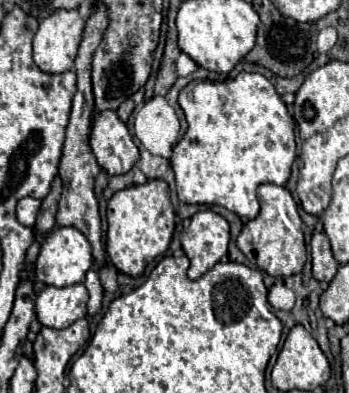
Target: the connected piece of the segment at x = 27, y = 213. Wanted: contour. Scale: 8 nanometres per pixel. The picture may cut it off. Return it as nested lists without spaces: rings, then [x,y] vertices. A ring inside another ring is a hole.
[[[23,197],[17,203],[17,219],[19,219],[19,223],[25,225],[25,227],[33,227],[35,225],[35,217],[39,213],[39,207],[41,207],[39,199],[35,199],[35,197]]]

